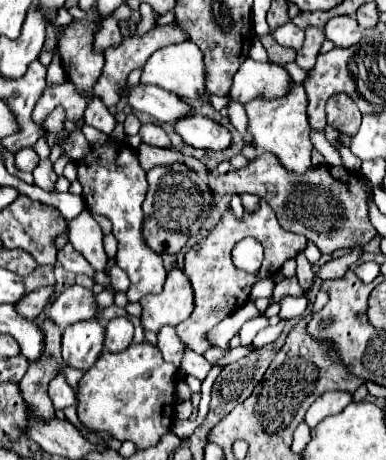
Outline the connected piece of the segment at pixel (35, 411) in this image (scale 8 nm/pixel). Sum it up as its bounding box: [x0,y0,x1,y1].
[20,322,64,422]

